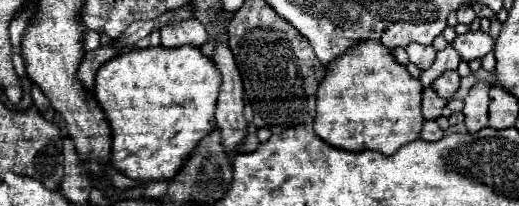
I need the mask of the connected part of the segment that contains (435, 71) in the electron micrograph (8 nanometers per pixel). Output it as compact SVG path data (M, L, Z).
M448 44L444 50L440 50L440 52L438 52L438 56L436 56L434 64L432 64L428 70L424 70L424 72L422 72L420 82L422 82L424 86L432 86L434 78L438 78L438 76L440 76L442 72L446 72L446 70L456 70L460 62L462 62L460 54L454 50L454 46L452 46L452 44Z

